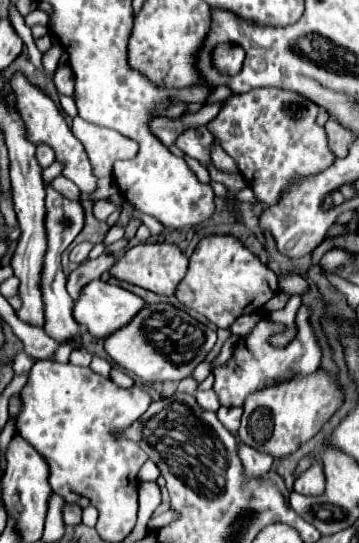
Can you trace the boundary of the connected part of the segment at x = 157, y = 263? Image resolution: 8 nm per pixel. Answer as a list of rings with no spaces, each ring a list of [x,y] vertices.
[[[140,243],[136,247],[128,249],[126,255],[110,269],[112,277],[140,285],[158,295],[174,295],[174,291],[176,291],[178,283],[184,279],[186,271],[188,271],[188,257],[176,245],[166,245],[166,243]]]

